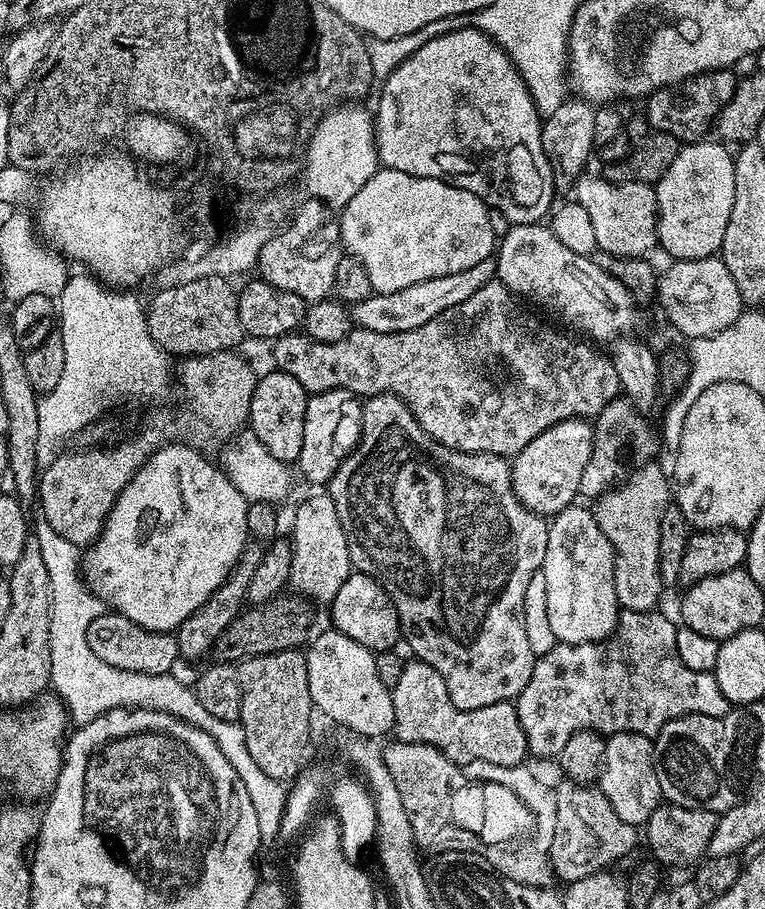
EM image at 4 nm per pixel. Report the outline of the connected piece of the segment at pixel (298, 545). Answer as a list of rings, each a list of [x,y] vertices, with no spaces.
[[[331,495],[312,496],[297,506],[296,517],[292,520],[290,543],[292,546],[291,587],[301,597],[317,605],[318,603],[324,606],[331,605],[334,594],[338,594],[338,590],[342,587],[342,582],[346,582],[346,578],[354,571],[348,539],[342,530],[342,522],[338,518],[338,510],[334,506]]]

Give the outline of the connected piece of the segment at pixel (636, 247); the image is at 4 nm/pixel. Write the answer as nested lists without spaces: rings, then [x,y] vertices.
[[[581,175],[574,185],[574,200],[590,214],[594,226],[596,247],[599,251],[615,256],[649,255],[648,251],[658,244],[656,234],[656,189],[651,184],[639,184],[637,180],[626,180],[623,184],[613,184],[600,176]]]

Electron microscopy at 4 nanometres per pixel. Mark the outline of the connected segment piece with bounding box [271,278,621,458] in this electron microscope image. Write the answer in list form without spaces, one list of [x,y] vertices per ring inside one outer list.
[[[492,279],[489,284],[482,286],[482,290],[477,290],[475,294],[470,294],[460,305],[438,314],[436,318],[431,318],[424,326],[418,329],[406,330],[404,333],[375,333],[373,330],[366,330],[353,327],[351,332],[346,334],[346,338],[338,338],[338,342],[318,342],[311,340],[307,334],[289,334],[281,336],[271,345],[272,360],[279,371],[290,374],[302,382],[302,386],[309,394],[317,392],[328,392],[331,388],[345,388],[353,392],[355,396],[367,398],[369,396],[380,396],[383,392],[388,392],[391,396],[397,396],[414,414],[414,418],[419,422],[424,430],[433,436],[439,444],[444,444],[447,448],[453,448],[459,452],[481,452],[482,454],[494,454],[511,458],[516,456],[542,430],[554,426],[563,420],[579,420],[581,418],[595,418],[600,411],[608,405],[611,400],[617,399],[621,395],[620,383],[618,382],[618,370],[614,370],[611,355],[599,352],[591,343],[579,344],[576,340],[571,340],[568,336],[563,336],[560,332],[555,332],[548,324],[543,324],[535,311],[529,310],[517,297],[513,296],[511,290],[499,280]]]

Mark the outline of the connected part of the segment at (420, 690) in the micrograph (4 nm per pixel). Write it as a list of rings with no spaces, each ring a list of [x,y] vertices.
[[[409,659],[402,670],[402,678],[398,678],[398,686],[390,691],[394,702],[392,732],[395,739],[434,746],[461,766],[475,760],[495,762],[498,766],[523,765],[524,756],[529,755],[515,703],[498,702],[494,706],[482,706],[482,710],[458,710],[458,706],[450,702],[442,674],[426,662]]]

